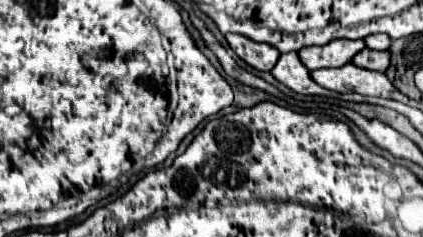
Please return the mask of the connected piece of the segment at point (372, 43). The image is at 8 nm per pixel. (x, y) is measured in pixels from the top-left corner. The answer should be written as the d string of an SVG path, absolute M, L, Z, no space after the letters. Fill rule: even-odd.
M370 34L364 38L364 42L370 50L388 50L390 46L390 38L386 34Z

